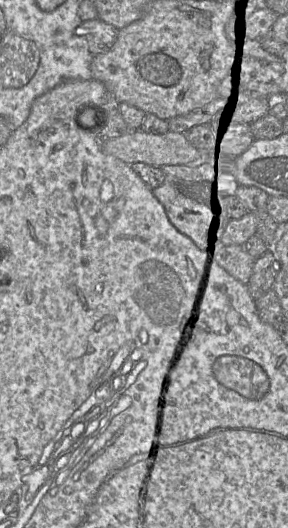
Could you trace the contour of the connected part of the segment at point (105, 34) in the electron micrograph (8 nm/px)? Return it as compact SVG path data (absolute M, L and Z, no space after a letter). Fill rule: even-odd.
M99 18L82 21L74 30L75 35L84 35L93 55L105 53L114 44L118 29Z

